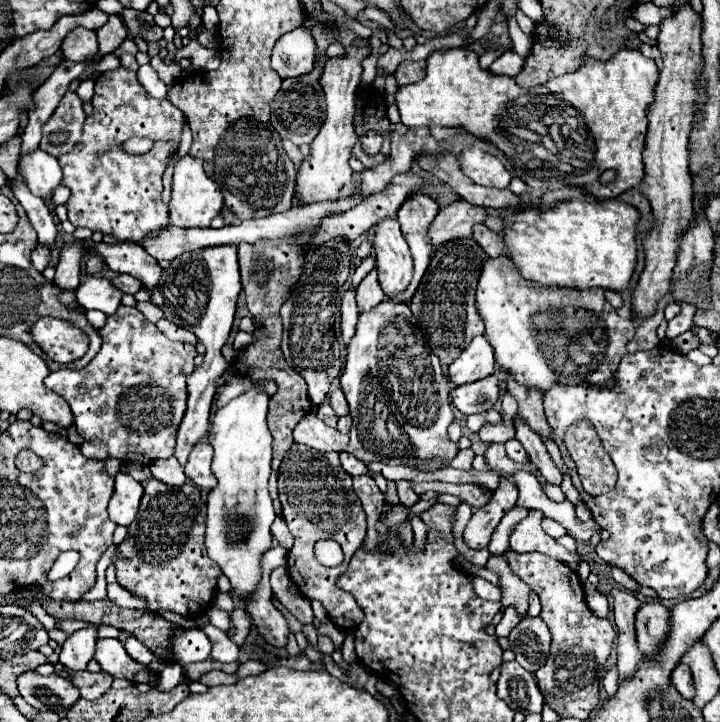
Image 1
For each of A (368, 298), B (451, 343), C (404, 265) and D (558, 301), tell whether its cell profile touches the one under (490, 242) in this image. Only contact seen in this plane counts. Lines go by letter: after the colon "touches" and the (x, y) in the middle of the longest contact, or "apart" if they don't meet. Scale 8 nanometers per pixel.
A: apart
B: touches (480, 247)
C: apart
D: touches (495, 257)

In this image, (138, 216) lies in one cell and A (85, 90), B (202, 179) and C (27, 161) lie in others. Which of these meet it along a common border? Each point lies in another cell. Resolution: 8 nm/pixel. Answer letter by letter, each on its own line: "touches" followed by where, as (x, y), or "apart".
A: touches (94, 90)
B: touches (167, 214)
C: touches (61, 169)

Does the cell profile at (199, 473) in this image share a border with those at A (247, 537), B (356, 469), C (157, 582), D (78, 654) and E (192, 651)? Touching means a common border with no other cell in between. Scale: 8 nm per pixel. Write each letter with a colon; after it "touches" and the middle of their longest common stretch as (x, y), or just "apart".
A: touches (211, 464)
B: apart
C: touches (195, 484)
D: apart
E: apart

